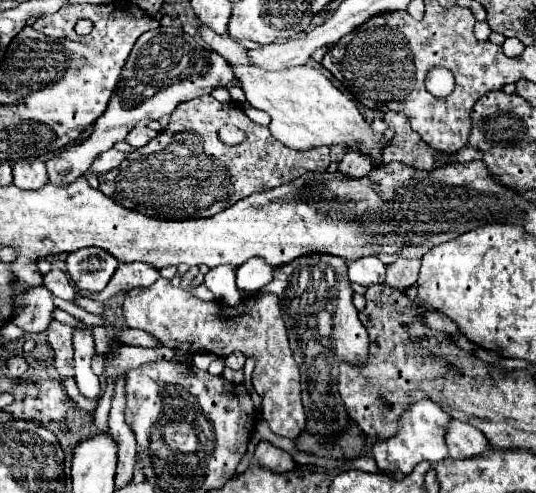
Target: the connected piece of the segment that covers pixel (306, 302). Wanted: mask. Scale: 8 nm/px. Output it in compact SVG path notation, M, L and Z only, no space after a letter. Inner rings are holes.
M315 254L315 256L303 256L299 260L293 260L291 264L285 264L283 268L273 270L273 280L259 290L261 294L275 294L279 298L283 322L287 328L289 346L293 350L295 362L299 364L301 376L303 376L303 408L307 412L305 430L317 438L337 438L345 432L351 418L345 412L345 404L339 398L337 380L339 380L339 364L347 362L351 366L363 366L367 362L369 354L369 338L367 330L357 318L357 308L353 306L353 290L351 282L347 278L347 262L339 260L335 256L327 254Z

